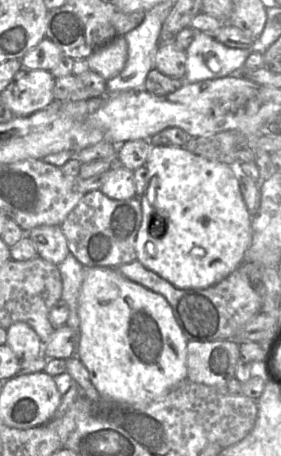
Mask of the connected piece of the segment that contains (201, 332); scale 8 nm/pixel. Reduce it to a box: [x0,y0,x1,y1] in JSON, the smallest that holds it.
[117,259,262,341]

